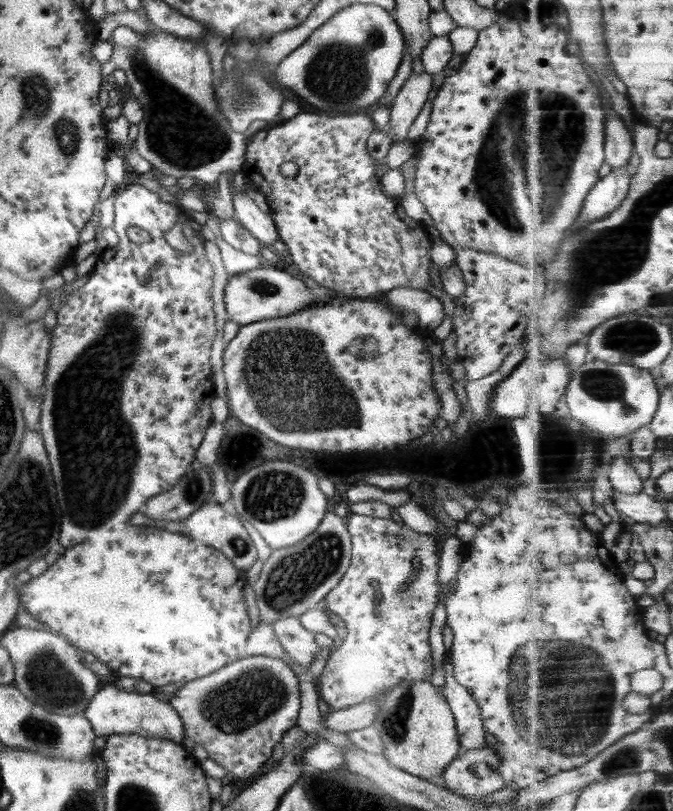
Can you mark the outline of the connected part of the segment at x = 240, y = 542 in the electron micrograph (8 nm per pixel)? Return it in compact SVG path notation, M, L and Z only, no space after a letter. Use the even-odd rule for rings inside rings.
M210 500L204 503L197 511L183 520L183 523L186 525L189 538L198 540L200 543L222 552L222 555L230 560L238 571L244 570L244 572L247 572L258 560L256 547L252 543L246 528L240 522L240 518L226 512L222 505L216 502Z

